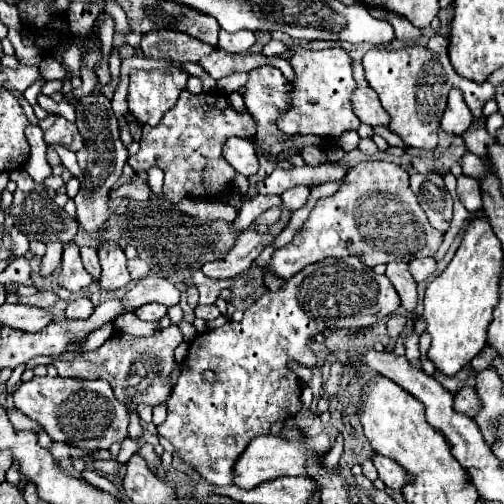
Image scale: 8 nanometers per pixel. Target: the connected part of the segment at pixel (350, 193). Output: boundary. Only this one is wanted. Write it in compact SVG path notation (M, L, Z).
M360 162L348 170L344 184L334 196L320 198L310 218L298 230L294 240L274 250L266 272L290 280L300 268L320 262L328 256L360 256L374 268L388 262L410 262L412 258L434 256L442 242L442 232L432 228L408 184L408 174L390 162Z

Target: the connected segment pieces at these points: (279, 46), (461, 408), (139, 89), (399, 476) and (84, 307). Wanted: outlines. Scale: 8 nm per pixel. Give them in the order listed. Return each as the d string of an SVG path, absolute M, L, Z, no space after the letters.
M270 40L264 48L262 48L262 54L264 56L280 56L280 52L286 52L288 50L288 46L284 44L284 42L280 42L280 40Z
M464 386L456 396L454 396L454 410L466 416L476 416L480 410L480 400L476 400L476 390L474 386Z
M174 66L162 70L130 70L128 108L136 122L156 126L176 106L186 82L188 74Z
M380 454L372 456L372 462L374 462L376 470L378 470L380 480L382 480L390 490L402 492L402 488L404 488L406 482L408 482L408 472L406 472L400 464L396 464L396 460L386 458L386 456L380 456Z
M78 298L74 302L68 304L66 308L66 318L88 318L94 310L94 304L90 302L90 298Z

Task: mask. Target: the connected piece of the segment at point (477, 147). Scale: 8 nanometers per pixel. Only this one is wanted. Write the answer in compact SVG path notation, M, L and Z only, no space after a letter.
M470 126L470 130L464 132L462 138L464 138L468 150L470 150L472 154L480 156L480 158L484 158L484 148L486 148L490 142L494 142L494 138L486 132L484 126Z

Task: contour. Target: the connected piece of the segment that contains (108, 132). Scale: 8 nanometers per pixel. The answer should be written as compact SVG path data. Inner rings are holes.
M92 92L78 100L76 126L78 126L80 134L84 136L84 146L88 150L88 166L84 172L84 184L74 198L76 220L80 222L80 226L84 226L84 230L88 230L90 234L96 234L104 228L104 224L108 220L108 194L110 194L114 182L122 176L122 168L128 160L128 150L120 140L118 120L112 112L110 100L102 92L98 92L98 94Z

